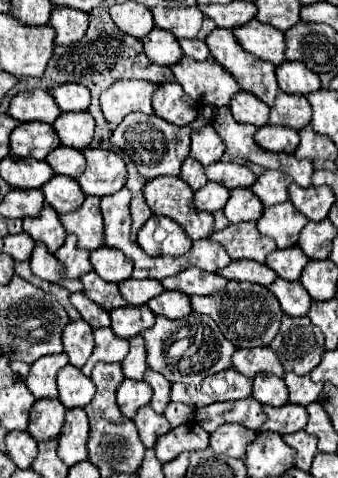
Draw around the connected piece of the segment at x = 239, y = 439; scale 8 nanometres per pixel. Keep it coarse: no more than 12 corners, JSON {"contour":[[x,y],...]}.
{"contour":[[223,424],[209,436],[215,452],[243,458],[255,430]]}

